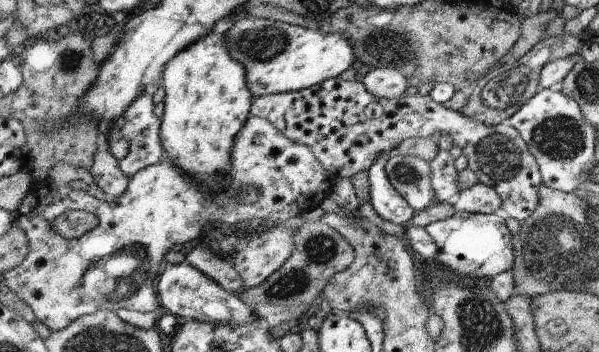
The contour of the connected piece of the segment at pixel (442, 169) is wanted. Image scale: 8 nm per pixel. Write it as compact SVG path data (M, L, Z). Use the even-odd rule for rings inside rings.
M439 150L431 161L432 185L436 192L436 202L453 202L460 194L457 187L458 170L454 166L455 158L449 151Z

